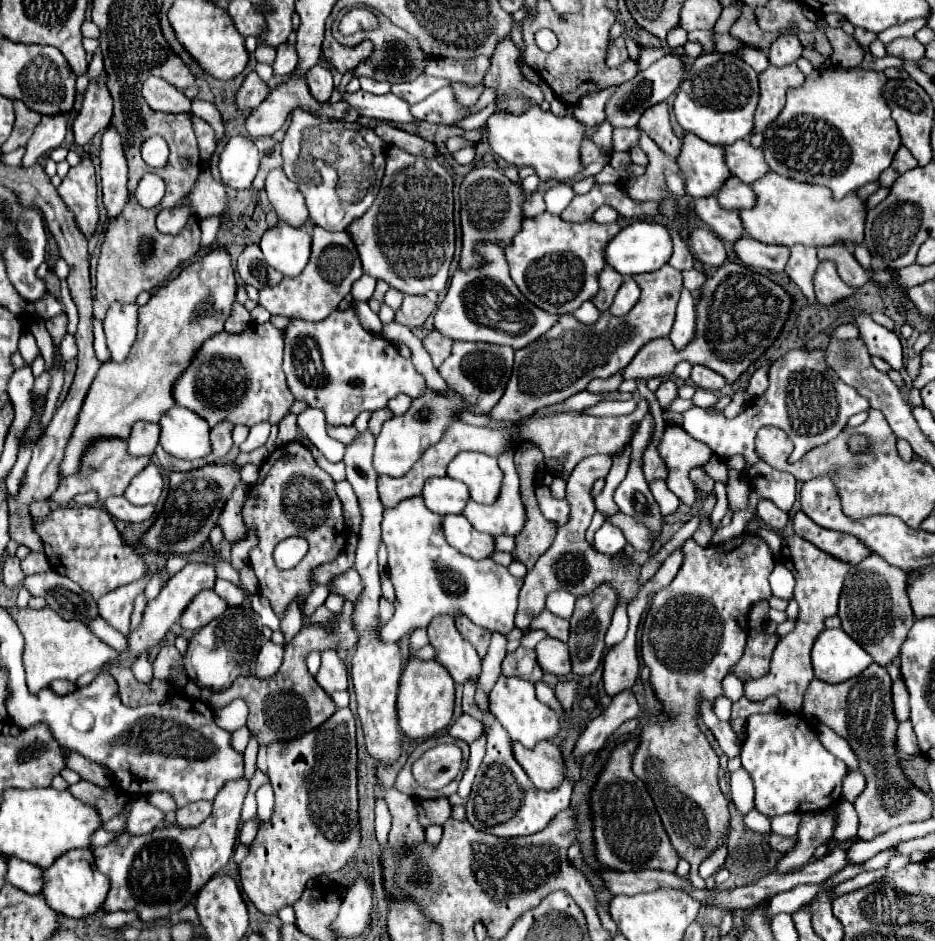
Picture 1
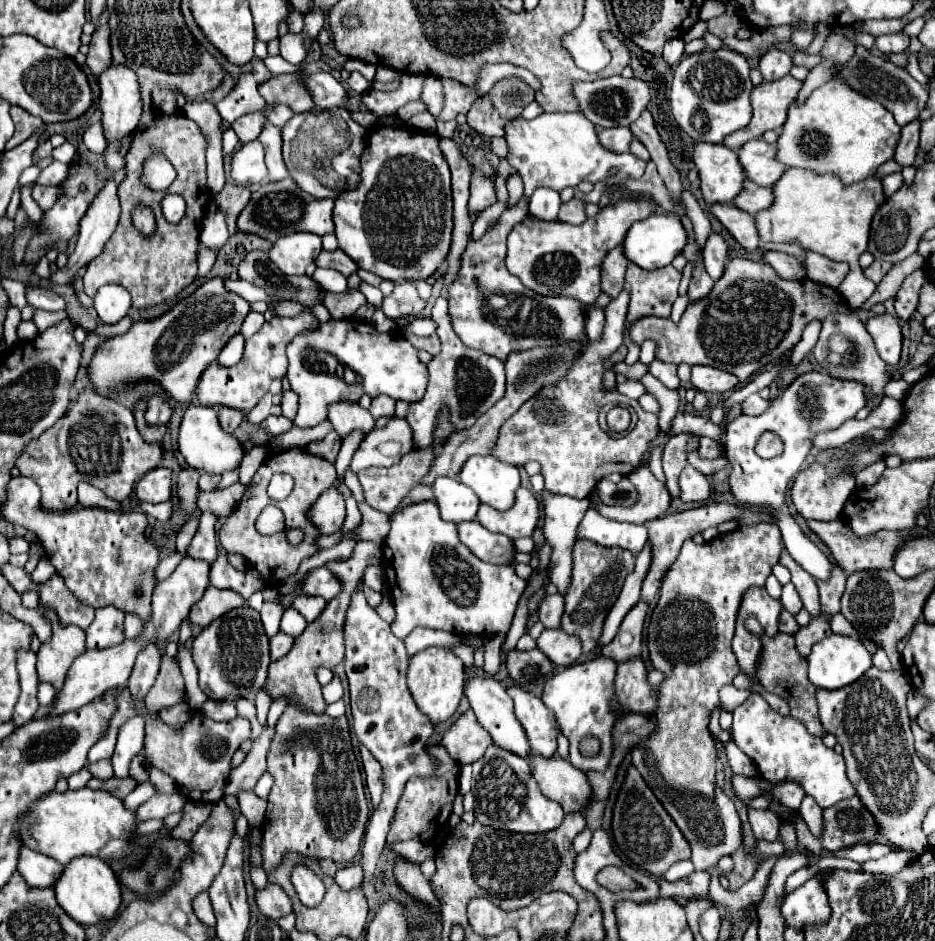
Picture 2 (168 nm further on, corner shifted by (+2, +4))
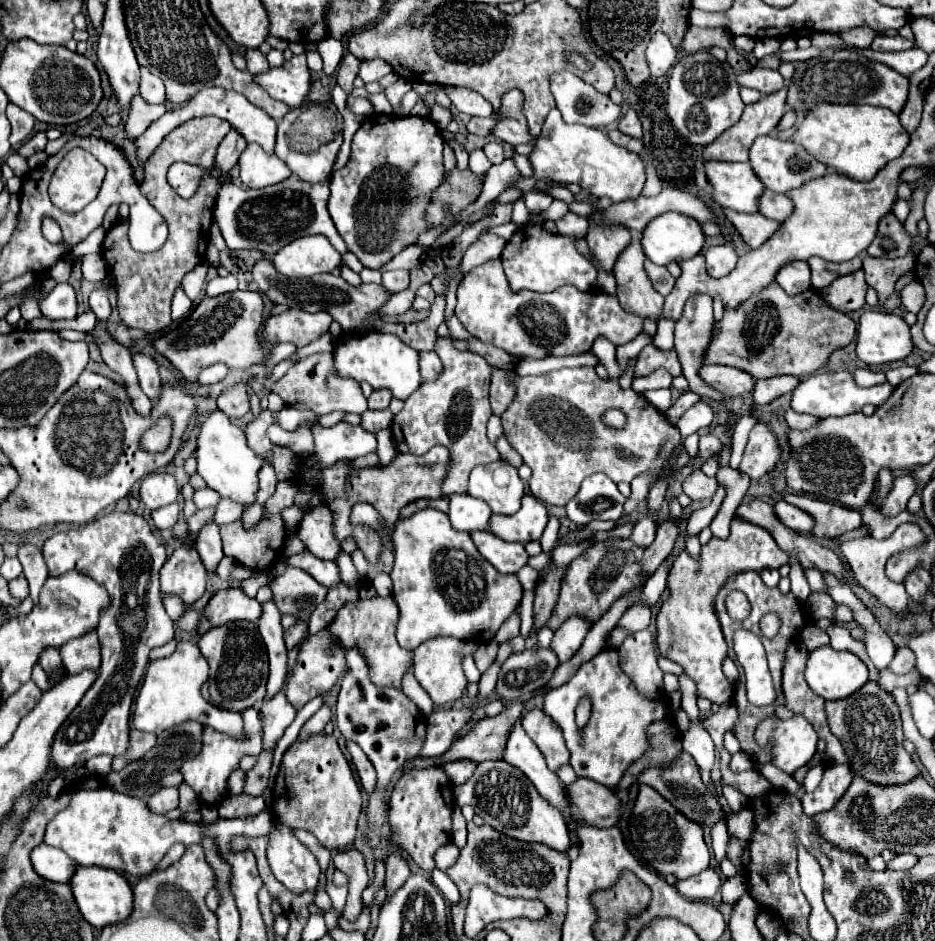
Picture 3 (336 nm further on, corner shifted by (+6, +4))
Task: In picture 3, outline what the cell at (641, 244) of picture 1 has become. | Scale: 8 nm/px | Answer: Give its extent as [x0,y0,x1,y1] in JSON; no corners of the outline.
[640,212,704,266]

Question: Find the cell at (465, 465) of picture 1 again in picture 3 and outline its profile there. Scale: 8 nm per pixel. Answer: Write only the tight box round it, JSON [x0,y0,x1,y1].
[468,462,524,514]

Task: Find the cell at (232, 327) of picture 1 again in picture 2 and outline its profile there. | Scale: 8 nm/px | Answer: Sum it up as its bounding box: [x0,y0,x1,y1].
[218,334,244,368]

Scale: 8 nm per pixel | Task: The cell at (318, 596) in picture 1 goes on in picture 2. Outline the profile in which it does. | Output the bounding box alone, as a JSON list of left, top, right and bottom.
[280,608,306,638]

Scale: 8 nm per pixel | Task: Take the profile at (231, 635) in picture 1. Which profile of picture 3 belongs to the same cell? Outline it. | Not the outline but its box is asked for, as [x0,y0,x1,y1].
[198,620,268,712]

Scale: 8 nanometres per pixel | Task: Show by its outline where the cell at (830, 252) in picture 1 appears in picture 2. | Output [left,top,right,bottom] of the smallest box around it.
[806,252,848,288]

